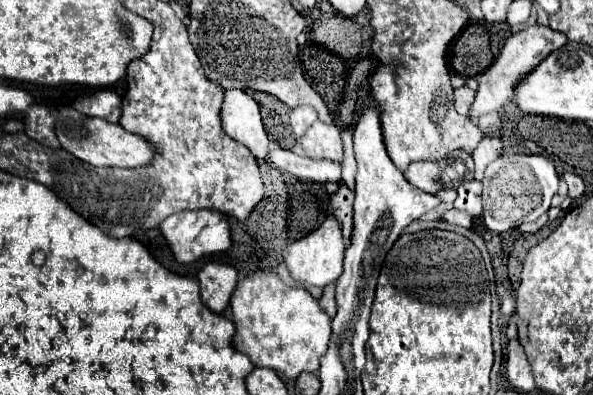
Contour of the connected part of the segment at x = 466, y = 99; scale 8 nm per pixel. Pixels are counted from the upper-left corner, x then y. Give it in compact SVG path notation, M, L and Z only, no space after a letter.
M463 85L459 89L453 91L453 97L455 97L455 109L461 113L461 115L467 115L471 103L473 103L473 95L475 91L469 87L469 85Z

